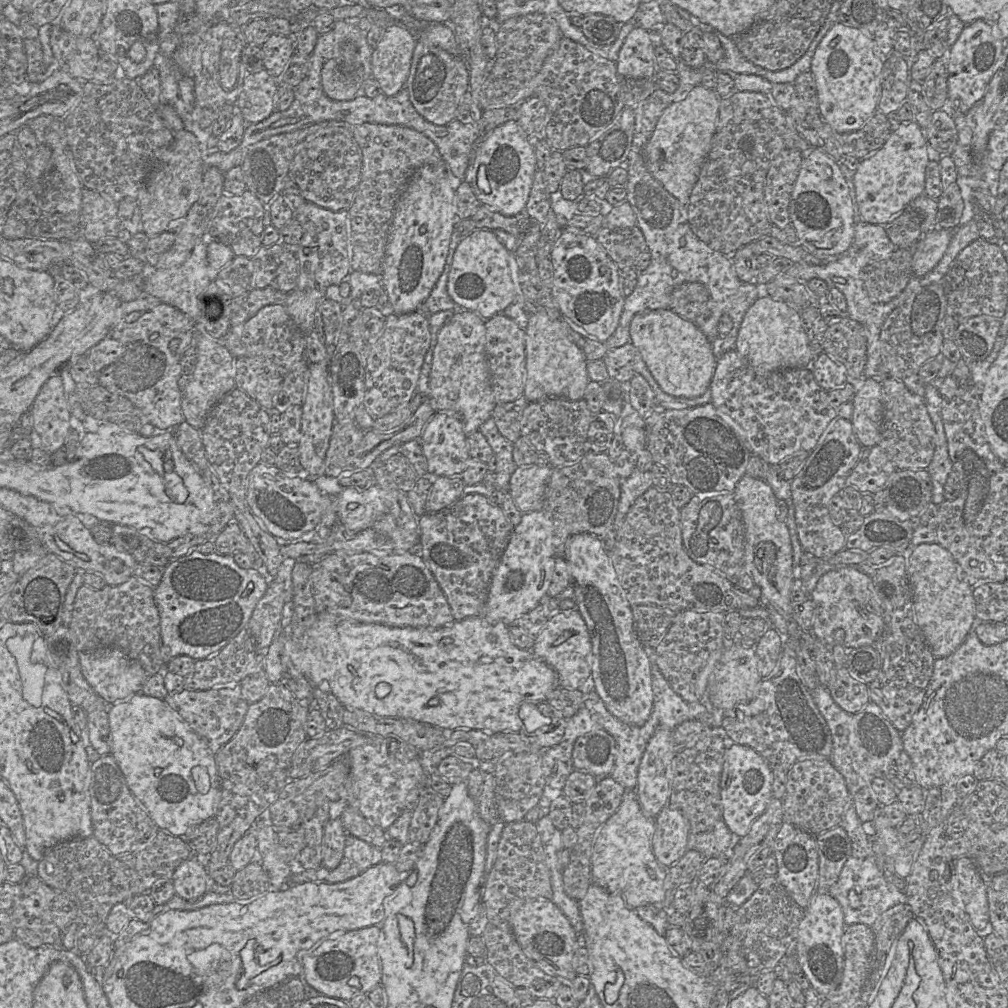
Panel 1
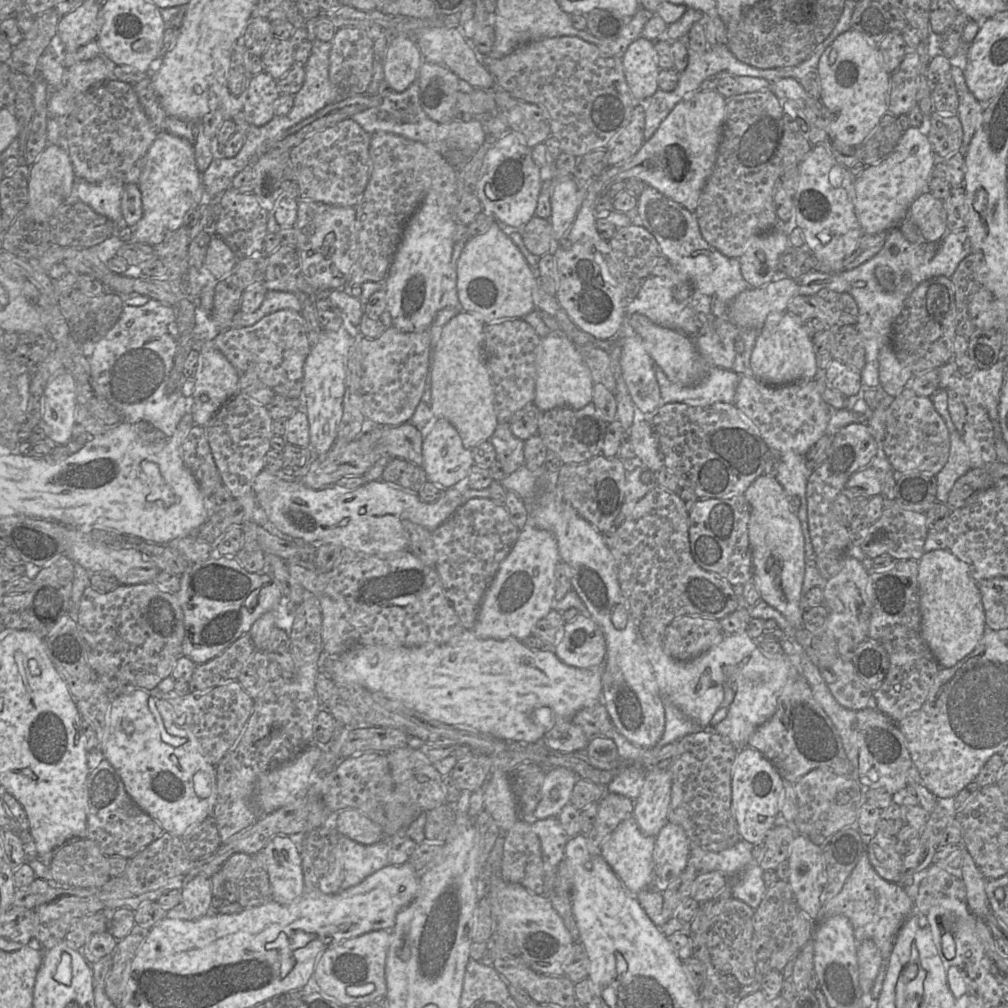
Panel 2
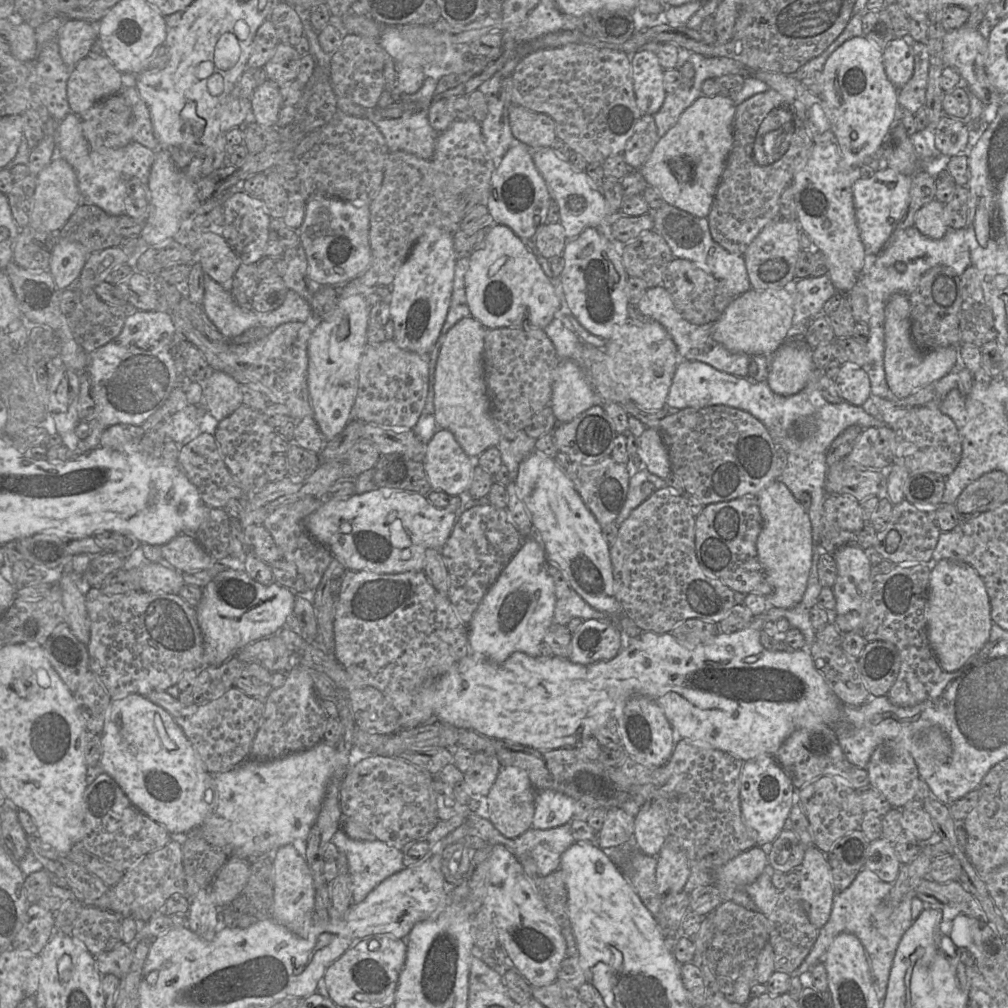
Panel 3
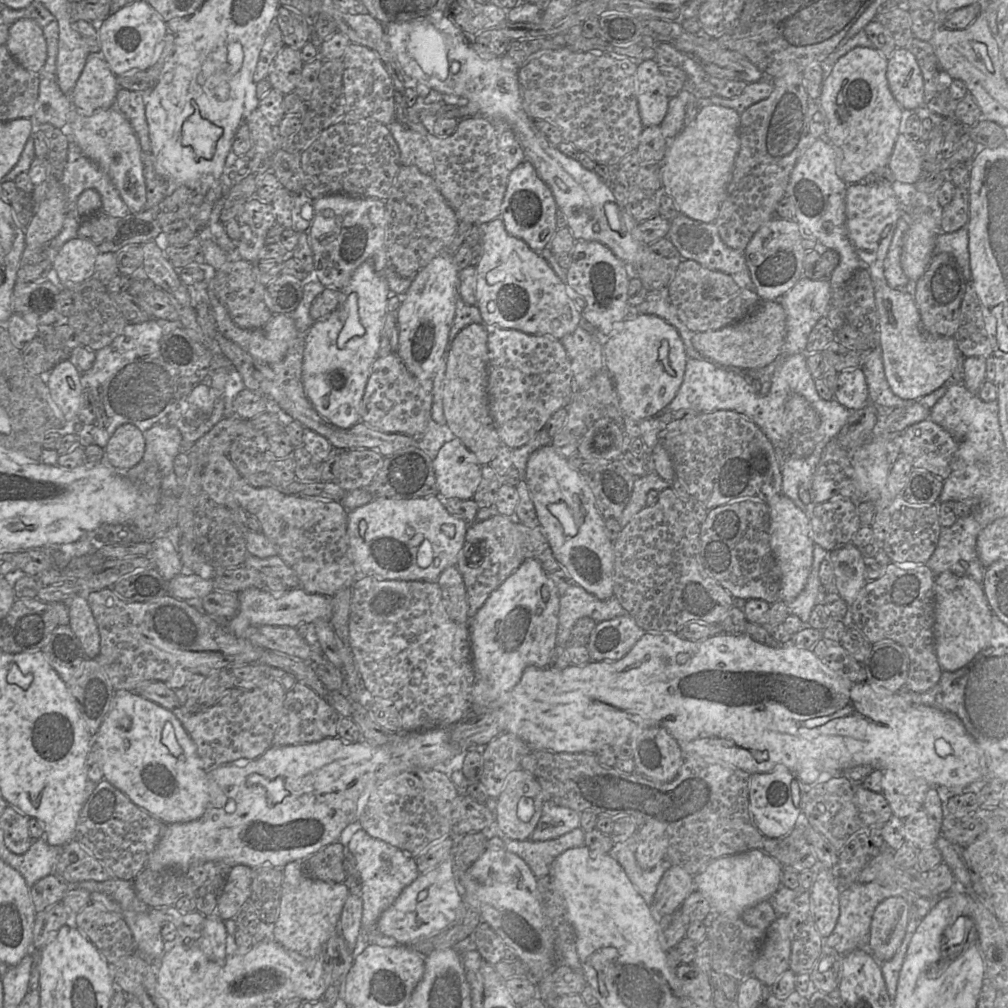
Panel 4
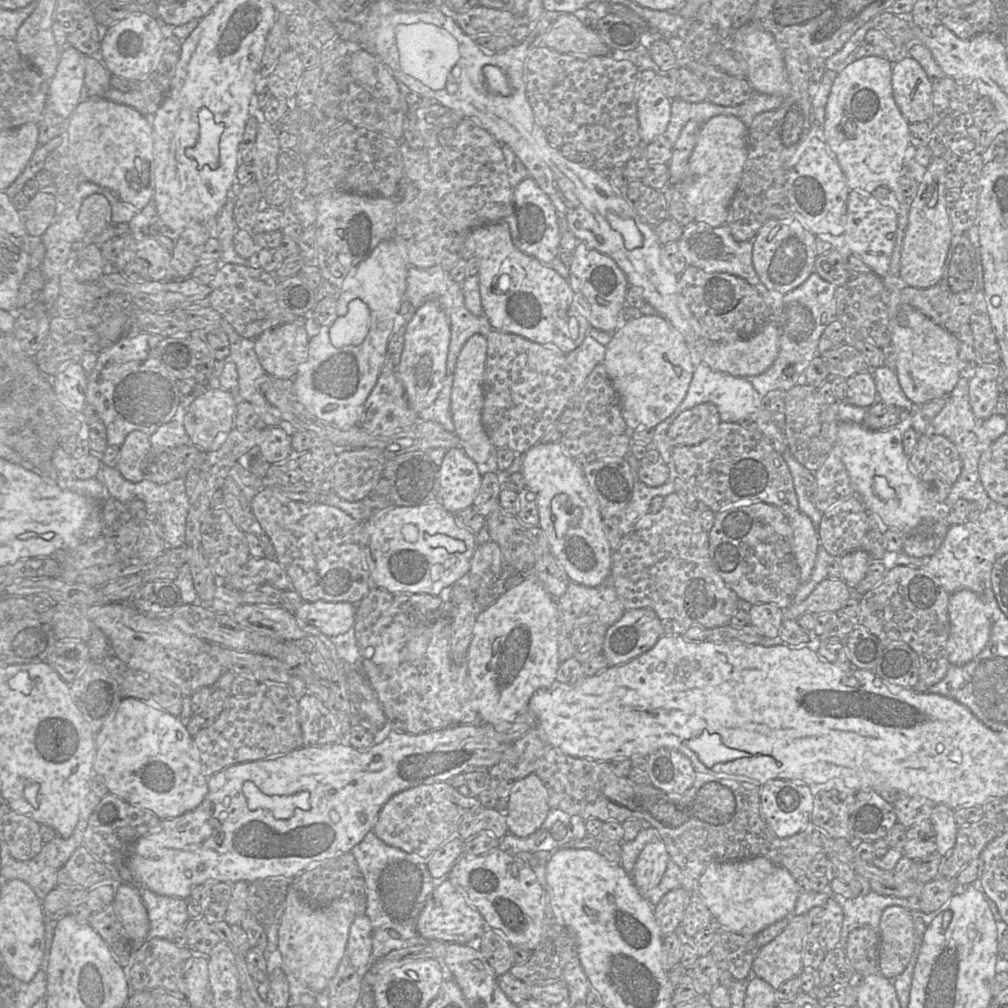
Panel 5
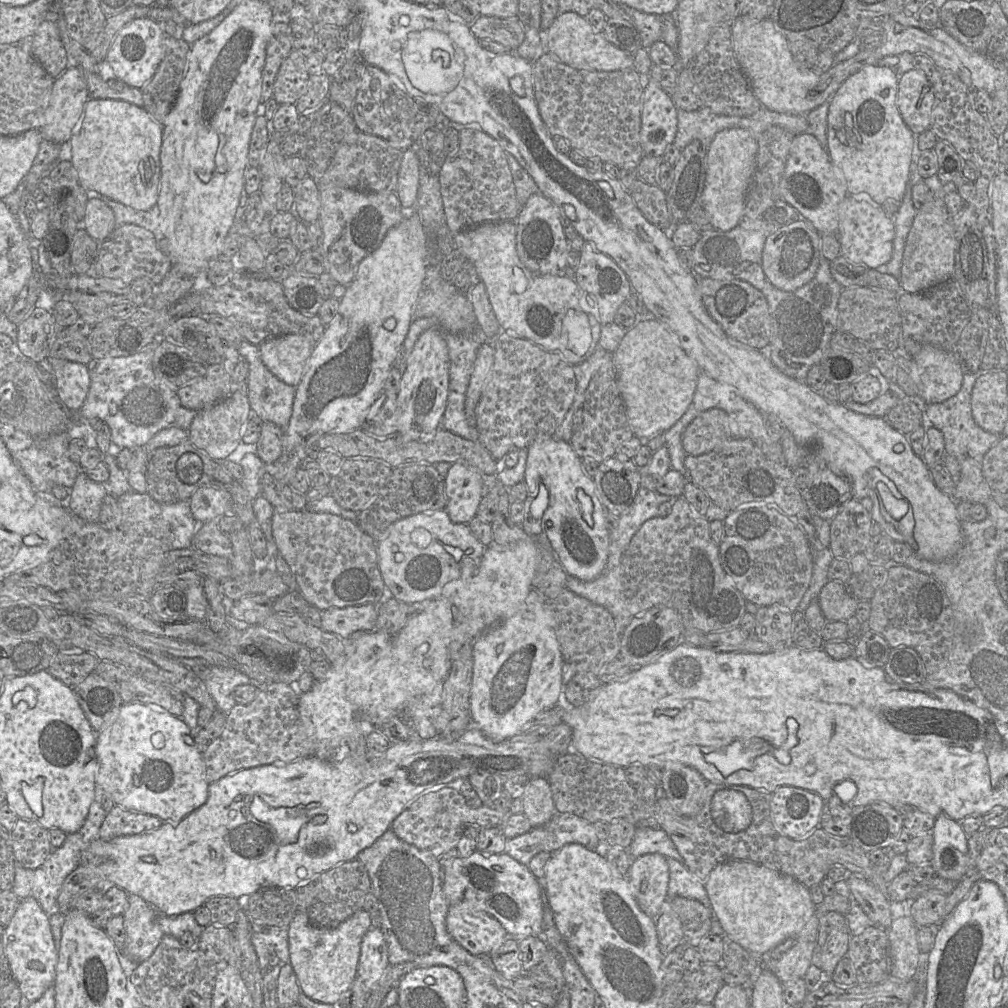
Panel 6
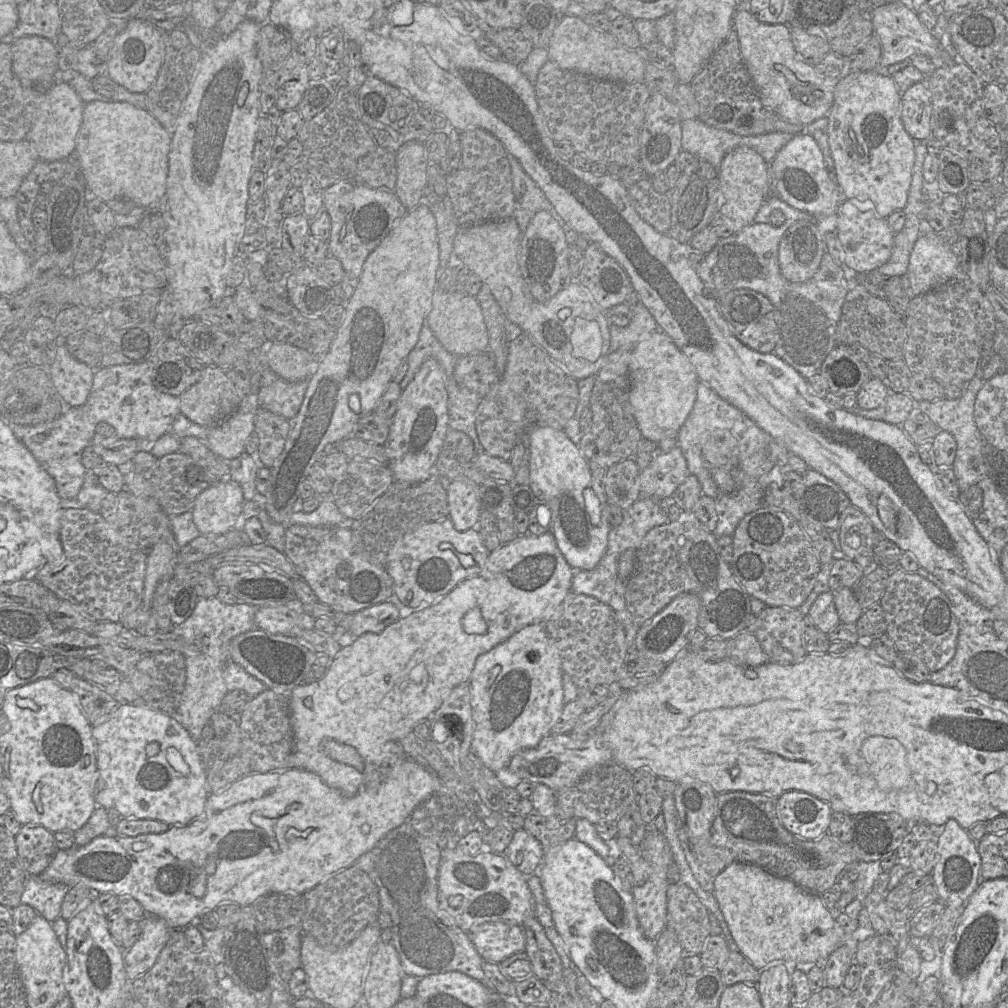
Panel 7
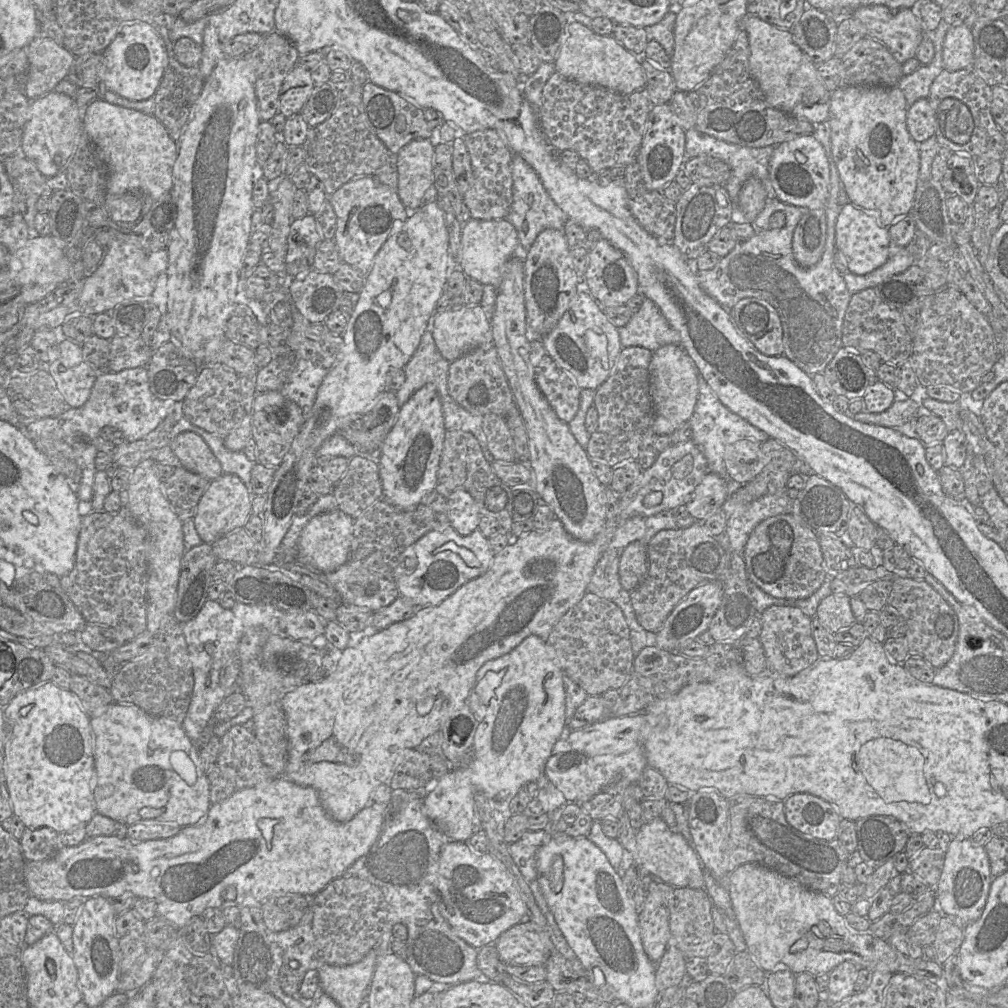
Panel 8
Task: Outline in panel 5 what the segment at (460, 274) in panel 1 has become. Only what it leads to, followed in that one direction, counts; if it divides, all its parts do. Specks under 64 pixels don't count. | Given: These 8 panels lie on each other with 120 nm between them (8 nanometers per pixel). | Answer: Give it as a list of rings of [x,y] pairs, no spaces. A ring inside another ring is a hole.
[[[506,221],[479,226],[467,235],[480,262],[483,315],[493,329],[522,336],[564,354],[583,342],[591,325],[579,312],[571,285],[550,265],[519,250]]]

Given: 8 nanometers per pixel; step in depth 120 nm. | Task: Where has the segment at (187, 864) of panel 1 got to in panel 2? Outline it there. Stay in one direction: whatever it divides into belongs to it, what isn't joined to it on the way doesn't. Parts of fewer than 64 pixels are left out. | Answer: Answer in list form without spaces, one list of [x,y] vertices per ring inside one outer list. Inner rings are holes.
[[[198,875],[190,880],[182,889],[182,904],[192,919],[199,919],[211,913],[212,888],[211,880]]]

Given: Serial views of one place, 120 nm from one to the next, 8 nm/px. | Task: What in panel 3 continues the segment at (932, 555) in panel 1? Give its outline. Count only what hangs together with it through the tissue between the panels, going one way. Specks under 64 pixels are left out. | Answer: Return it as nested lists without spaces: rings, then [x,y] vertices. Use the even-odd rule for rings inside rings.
[[[942,559],[932,565],[927,602],[927,635],[941,668],[955,672],[989,639],[991,606],[983,578],[966,562]]]

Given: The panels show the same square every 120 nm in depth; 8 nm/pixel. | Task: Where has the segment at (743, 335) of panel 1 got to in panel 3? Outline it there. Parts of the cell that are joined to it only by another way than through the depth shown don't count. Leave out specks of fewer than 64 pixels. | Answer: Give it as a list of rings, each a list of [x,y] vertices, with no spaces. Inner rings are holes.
[[[788,339],[771,355],[766,380],[774,393],[790,396],[821,373],[813,362],[812,348],[805,341]]]

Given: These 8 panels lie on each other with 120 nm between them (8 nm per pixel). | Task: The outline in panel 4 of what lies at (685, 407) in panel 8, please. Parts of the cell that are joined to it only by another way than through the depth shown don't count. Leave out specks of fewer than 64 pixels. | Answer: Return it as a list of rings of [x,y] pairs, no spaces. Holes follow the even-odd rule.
[[[657,315],[623,320],[603,342],[604,368],[610,374],[625,417],[636,422],[661,414],[676,396],[688,356],[677,329]]]

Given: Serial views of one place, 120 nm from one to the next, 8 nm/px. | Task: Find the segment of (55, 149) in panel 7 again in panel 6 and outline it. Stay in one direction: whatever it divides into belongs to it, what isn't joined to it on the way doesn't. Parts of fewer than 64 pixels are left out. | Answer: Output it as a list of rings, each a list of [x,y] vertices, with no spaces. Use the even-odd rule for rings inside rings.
[[[68,67],[53,82],[40,128],[42,138],[58,144],[69,142],[88,99],[84,72]]]

